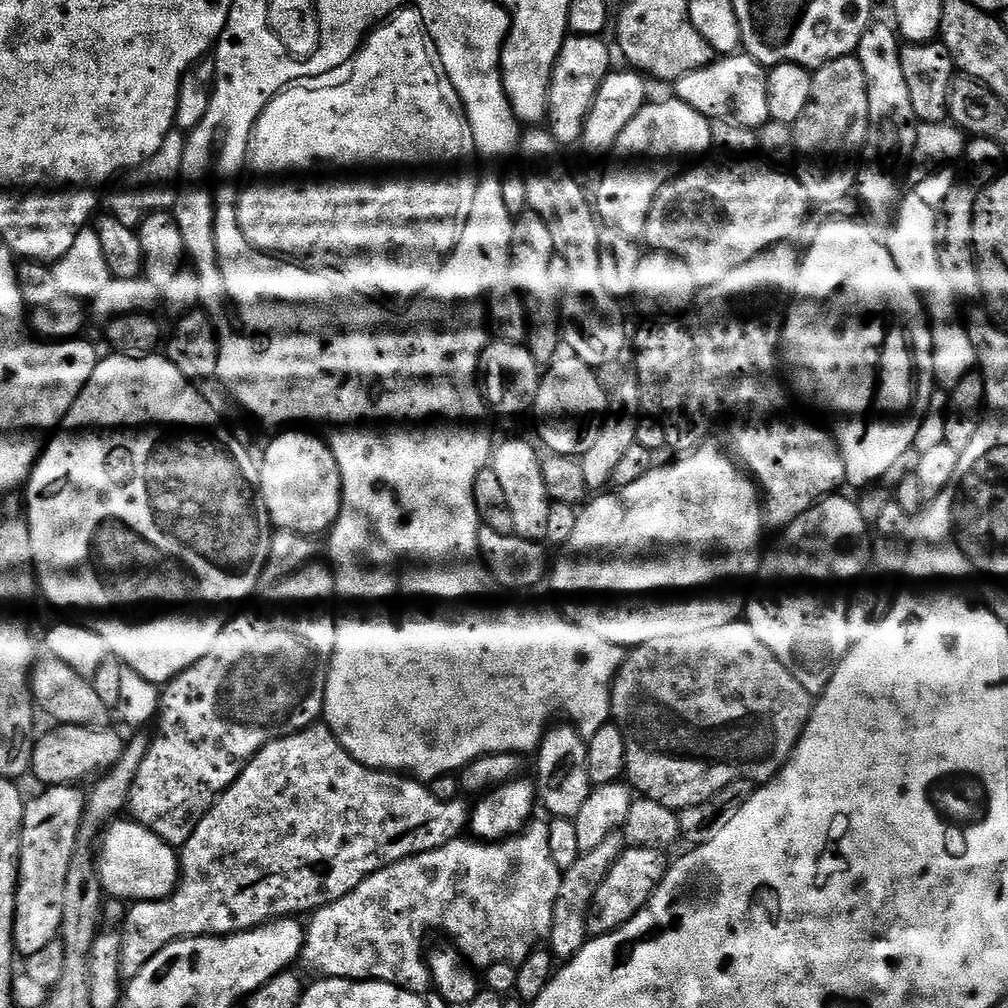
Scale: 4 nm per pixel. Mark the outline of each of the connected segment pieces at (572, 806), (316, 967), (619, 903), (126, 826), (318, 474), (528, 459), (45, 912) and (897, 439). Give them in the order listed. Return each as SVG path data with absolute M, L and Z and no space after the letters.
M563 723L549 727L534 753L534 783L539 807L545 808L549 817L570 820L578 814L578 810L582 810L582 805L586 803L586 798L590 798L594 785L590 782L590 773L586 766L587 739L571 723Z
M533 818L528 821L526 827L516 836L509 836L506 840L499 842L485 842L475 838L461 838L451 840L446 846L438 850L423 852L417 856L407 856L404 860L399 860L396 864L386 866L378 870L370 878L366 878L346 898L338 898L325 908L317 908L311 913L307 921L304 933L304 951L302 953L303 963L308 963L314 971L320 972L321 977L333 980L381 980L387 984L398 986L407 992L427 993L432 988L432 975L428 969L426 959L426 947L424 948L424 932L420 928L441 928L449 936L451 943L458 949L461 956L468 961L471 967L477 970L489 968L494 962L506 962L507 964L520 965L530 958L530 954L535 948L541 947L547 941L550 934L550 926L554 918L554 898L558 898L558 886L560 885L561 873L558 866L554 866L554 858L550 858L550 830L547 819L539 820Z
M625 847L623 854L610 866L610 874L602 878L602 886L598 886L598 894L594 894L594 902L590 906L588 915L589 937L605 936L614 930L618 930L638 910L650 902L654 890L662 882L662 878L667 874L670 867L670 860L659 848L633 848Z
M117 818L108 825L98 848L98 867L105 893L121 902L165 900L180 883L177 849L131 818Z
M284 430L281 436L276 436L264 448L264 457L259 457L258 471L260 483L258 496L262 501L269 521L276 528L285 528L291 532L298 532L303 536L319 537L320 532L327 533L340 517L342 504L342 478L340 467L329 448L327 439L311 436L308 432L300 430Z
M504 440L501 444L499 441L492 449L490 466L506 493L506 506L510 506L510 515L514 517L515 535L544 542L548 538L546 529L550 526L550 506L553 500L546 490L541 449L533 444L528 440Z
M74 784L48 786L41 796L24 805L20 835L20 877L16 887L14 938L17 953L27 958L45 946L57 943L62 926L62 898L66 895L66 873L78 838L86 803L83 787Z
M829 218L818 230L816 237L807 245L808 253L806 251L803 253L800 262L800 279L796 282L794 293L796 301L786 313L784 330L780 338L780 352L783 367L784 364L788 367L787 379L790 381L791 391L795 395L797 392L802 399L809 400L818 411L825 412L832 419L830 428L840 448L842 462L846 466L847 483L853 484L856 490L863 490L883 481L886 470L890 470L890 466L894 466L894 461L902 458L902 454L906 454L906 450L913 447L920 423L931 406L931 398L937 382L932 357L932 330L920 295L916 293L914 286L910 286L904 268L896 265L896 260L892 257L895 256L893 249L889 248L883 239L876 240L875 234L858 221L859 219L856 218Z

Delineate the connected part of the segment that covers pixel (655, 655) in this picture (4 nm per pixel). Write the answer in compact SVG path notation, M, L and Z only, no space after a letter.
M738 618L726 626L714 626L714 630L701 630L694 634L681 634L674 638L658 638L658 642L639 644L625 655L624 665L616 672L612 680L612 715L611 719L622 730L622 738L626 738L626 780L643 799L653 800L662 806L679 810L686 806L698 806L698 802L706 802L706 798L714 798L722 786L730 786L730 782L748 780L754 786L767 784L780 772L780 767L790 758L796 748L804 727L812 717L814 698L806 690L802 690L802 682L762 646L755 636L754 630Z

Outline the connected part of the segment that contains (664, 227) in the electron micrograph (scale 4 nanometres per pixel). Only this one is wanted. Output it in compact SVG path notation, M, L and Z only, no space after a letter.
M724 164L721 168L692 168L681 176L673 175L658 190L650 206L643 243L648 243L649 249L682 258L682 262L694 270L697 285L707 286L775 244L791 241L791 236L795 237L804 221L809 219L808 195L795 175L787 176L776 169L779 167L764 164Z

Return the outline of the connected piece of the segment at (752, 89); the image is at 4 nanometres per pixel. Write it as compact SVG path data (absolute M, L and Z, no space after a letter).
M724 54L702 70L690 70L674 81L675 99L698 110L698 114L714 118L730 118L757 130L770 119L770 102L766 98L768 72L765 65L747 54Z

